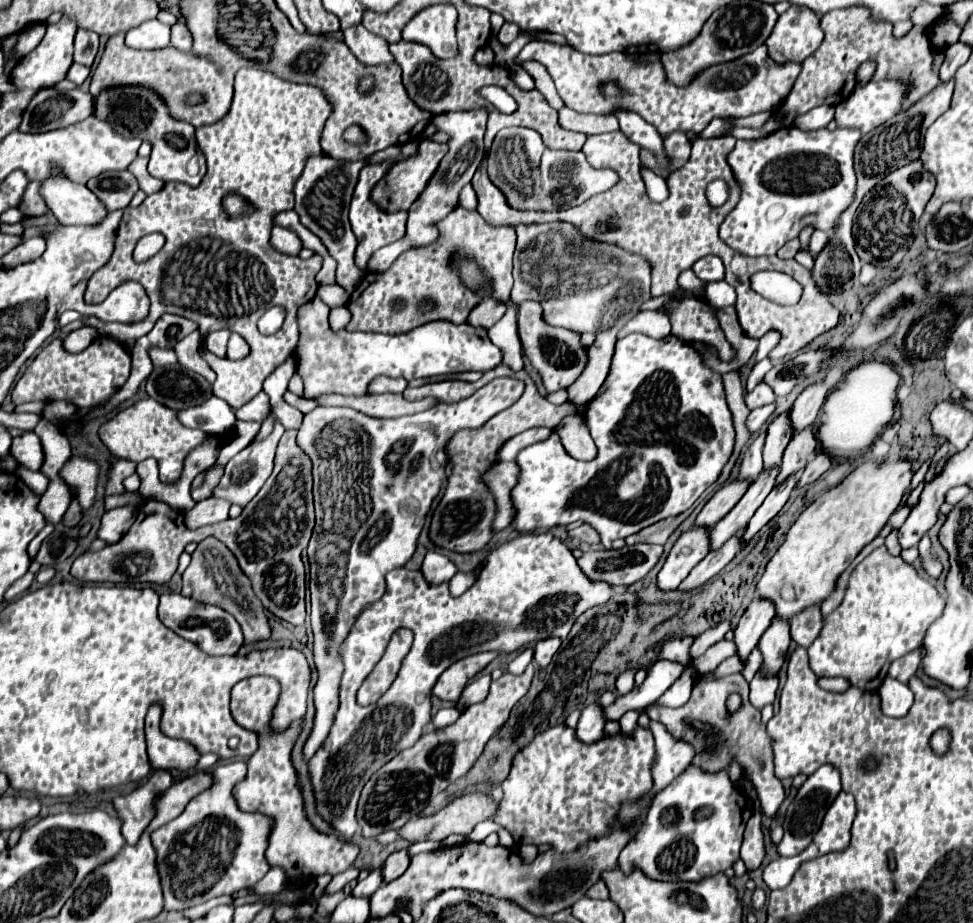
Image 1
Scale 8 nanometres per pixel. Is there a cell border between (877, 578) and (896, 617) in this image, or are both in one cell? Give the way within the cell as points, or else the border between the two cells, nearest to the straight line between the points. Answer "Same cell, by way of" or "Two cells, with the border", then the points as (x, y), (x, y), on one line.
Same cell, by way of (886, 595)

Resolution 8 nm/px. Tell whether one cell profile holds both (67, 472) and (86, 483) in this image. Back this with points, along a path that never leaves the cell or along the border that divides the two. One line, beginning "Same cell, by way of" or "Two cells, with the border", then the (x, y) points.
Same cell, by way of (77, 477)

